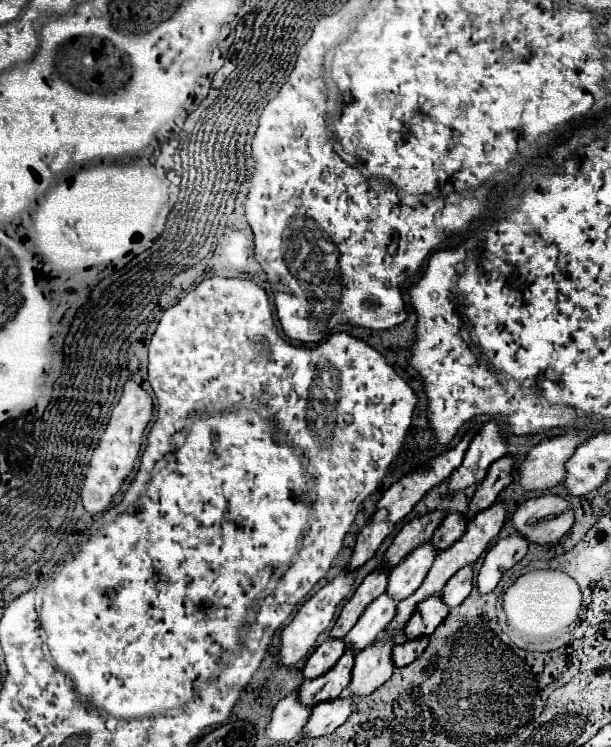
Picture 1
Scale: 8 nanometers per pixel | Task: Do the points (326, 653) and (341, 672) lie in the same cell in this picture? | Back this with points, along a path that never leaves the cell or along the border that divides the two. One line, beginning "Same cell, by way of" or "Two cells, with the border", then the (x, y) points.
Two cells, with the border (304, 679), (312, 680), (326, 674), (335, 666), (339, 658), (343, 656), (346, 649)

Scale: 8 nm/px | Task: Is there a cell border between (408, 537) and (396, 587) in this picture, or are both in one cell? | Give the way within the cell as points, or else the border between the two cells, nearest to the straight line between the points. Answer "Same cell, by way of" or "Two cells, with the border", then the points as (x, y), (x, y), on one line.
Two cells, with the border (390, 569), (398, 566), (415, 548), (430, 542)

